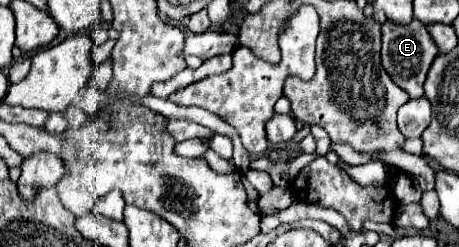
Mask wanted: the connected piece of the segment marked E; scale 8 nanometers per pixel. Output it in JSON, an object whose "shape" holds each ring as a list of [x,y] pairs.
{"shape":[[[414,19],[410,25],[386,21],[382,25],[382,51],[380,51],[380,55],[382,55],[382,67],[386,69],[386,73],[392,77],[392,81],[398,87],[402,87],[412,99],[424,95],[422,85],[424,85],[426,73],[428,73],[434,57],[438,55],[438,47],[434,45],[434,41],[422,21]]]}

